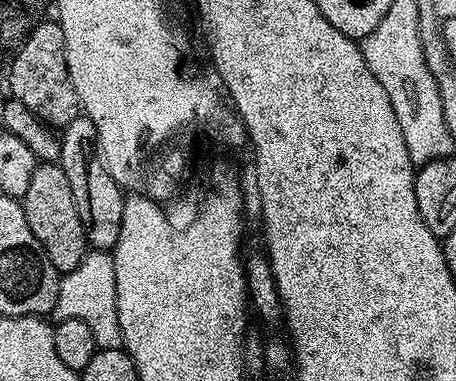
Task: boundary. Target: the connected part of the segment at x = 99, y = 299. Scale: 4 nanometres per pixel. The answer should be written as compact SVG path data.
M88 250L77 269L66 272L59 280L57 305L53 312L56 320L82 321L93 333L98 350L120 349L123 346L123 330L117 317L117 285L115 284L115 256L111 251Z

